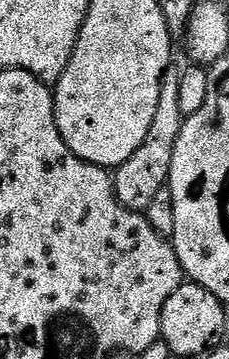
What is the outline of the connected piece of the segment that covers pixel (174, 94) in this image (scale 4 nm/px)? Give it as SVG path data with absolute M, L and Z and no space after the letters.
M171 64L164 72L160 84L160 101L156 103L156 116L152 120L152 128L148 128L148 136L144 136L144 144L128 156L123 166L113 171L114 191L120 204L129 210L144 212L148 204L152 204L157 193L167 189L172 168L172 152L176 152L176 140L182 131L183 116L180 112L180 76L183 67Z

